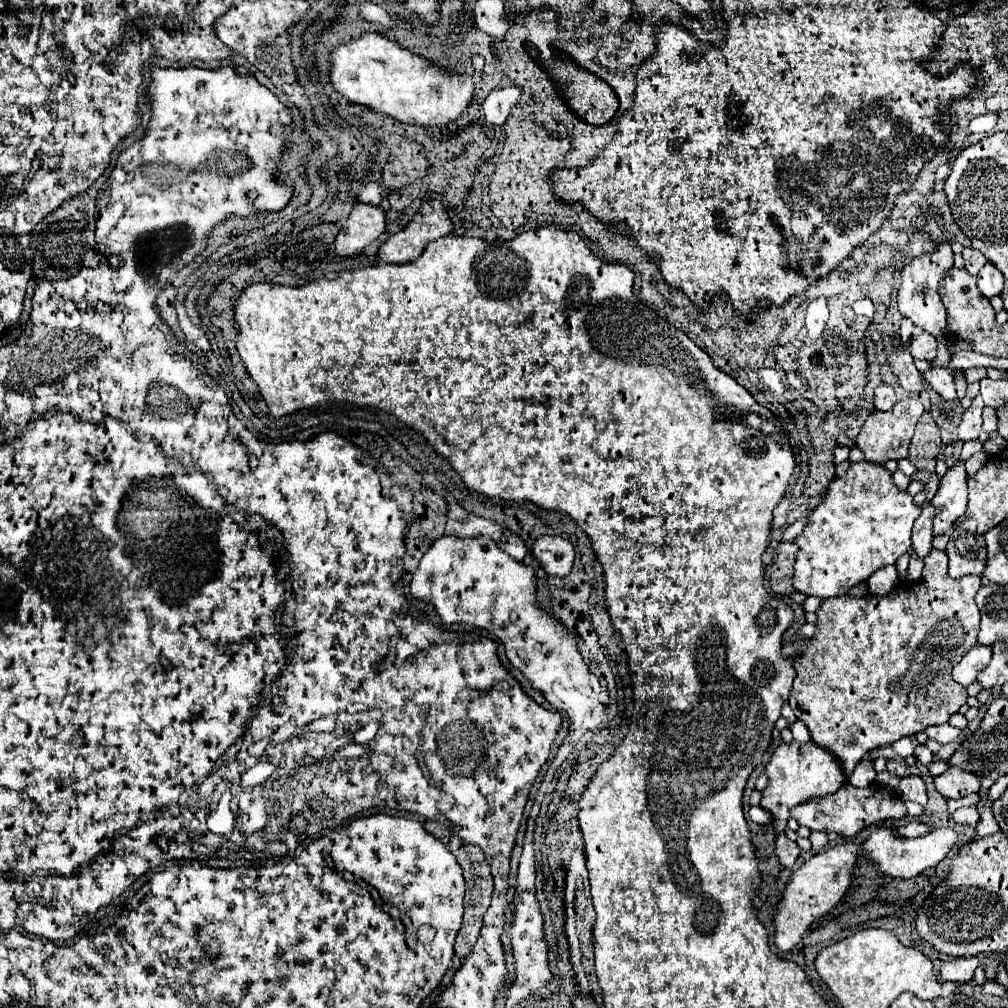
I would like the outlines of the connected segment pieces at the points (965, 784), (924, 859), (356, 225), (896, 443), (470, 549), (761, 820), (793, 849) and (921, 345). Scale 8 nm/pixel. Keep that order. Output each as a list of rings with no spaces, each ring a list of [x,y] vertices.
[[[949,767],[943,775],[933,779],[935,789],[945,797],[945,799],[961,799],[971,793],[979,793],[979,779],[969,773],[969,771],[959,771]]]
[[[881,827],[881,829],[871,831],[867,841],[863,843],[863,853],[869,861],[879,865],[879,871],[883,875],[889,875],[893,879],[911,879],[911,877],[917,877],[919,873],[923,873],[925,869],[941,863],[951,853],[951,849],[957,847],[957,841],[959,841],[959,837],[951,829],[935,829],[935,831],[931,831],[923,837],[915,837],[915,839],[899,839],[893,835],[893,829]]]
[[[357,203],[335,239],[337,255],[355,255],[371,245],[385,231],[385,211],[367,203]]]
[[[901,399],[889,411],[873,411],[867,417],[867,421],[863,423],[863,429],[857,435],[857,439],[855,439],[857,447],[865,455],[865,461],[873,461],[873,463],[885,465],[887,461],[905,459],[907,453],[909,453],[909,445],[911,445],[911,437],[913,437],[915,425],[917,425],[919,417],[923,415],[923,411],[925,409],[923,409],[919,399]]]
[[[455,535],[439,537],[421,563],[411,581],[411,593],[417,599],[431,601],[437,615],[445,623],[475,623],[491,631],[507,649],[511,665],[519,669],[545,699],[567,713],[569,731],[597,729],[597,721],[605,719],[609,703],[607,687],[585,665],[573,631],[559,619],[543,611],[537,603],[537,577],[529,565],[509,557],[489,537],[461,539]]]
[[[751,807],[749,817],[753,823],[759,823],[759,825],[769,825],[769,819],[771,819],[771,815],[761,807]]]
[[[781,833],[775,839],[775,855],[783,867],[793,867],[799,857],[799,847],[795,841],[787,839],[785,833]]]
[[[921,333],[921,335],[911,339],[911,355],[915,359],[933,361],[935,359],[935,349],[937,349],[937,341],[929,333]]]

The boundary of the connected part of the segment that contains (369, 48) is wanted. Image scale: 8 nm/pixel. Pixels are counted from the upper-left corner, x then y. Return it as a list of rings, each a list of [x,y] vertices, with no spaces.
[[[363,33],[357,41],[339,45],[331,53],[331,83],[353,103],[385,113],[411,125],[445,125],[455,121],[475,97],[475,83],[467,75],[451,75],[433,61],[415,55],[379,33]]]

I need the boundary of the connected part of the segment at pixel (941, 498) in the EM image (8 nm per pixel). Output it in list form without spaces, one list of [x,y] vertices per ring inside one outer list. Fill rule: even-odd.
[[[955,463],[947,475],[941,479],[941,485],[931,499],[935,507],[933,517],[933,535],[943,535],[967,509],[967,479],[965,465]]]

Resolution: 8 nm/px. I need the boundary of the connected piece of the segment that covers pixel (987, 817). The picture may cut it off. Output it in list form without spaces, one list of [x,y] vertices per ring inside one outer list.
[[[981,805],[979,807],[979,813],[981,813],[981,823],[977,825],[977,835],[979,837],[985,837],[985,835],[993,835],[999,831],[999,825],[991,813],[991,805]]]

